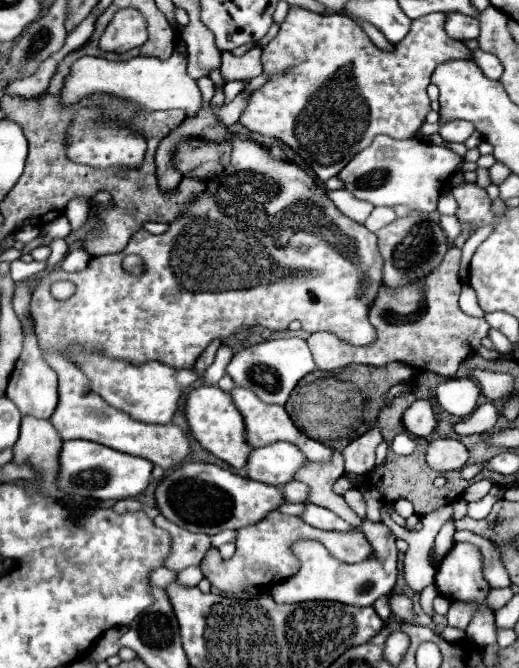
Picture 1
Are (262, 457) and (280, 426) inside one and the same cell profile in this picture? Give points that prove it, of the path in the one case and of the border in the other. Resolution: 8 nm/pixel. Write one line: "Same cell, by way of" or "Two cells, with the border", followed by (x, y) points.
Two cells, with the border (253, 449), (261, 448), (281, 441), (289, 442), (290, 444), (294, 444), (294, 446), (297, 446), (307, 456), (307, 459), (309, 461)

